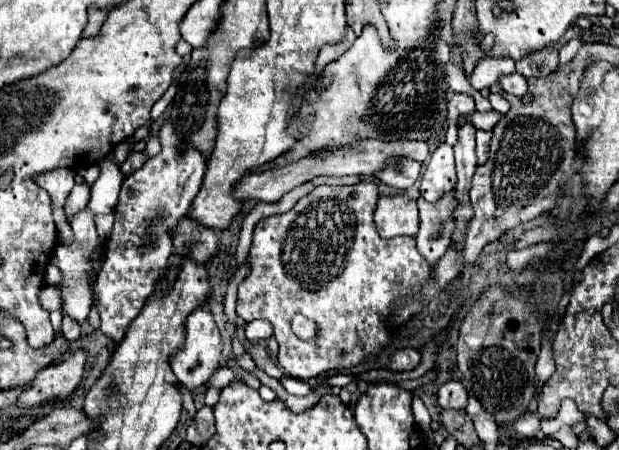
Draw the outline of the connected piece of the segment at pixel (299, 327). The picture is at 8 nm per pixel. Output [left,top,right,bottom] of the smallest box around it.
[293,316,315,338]

